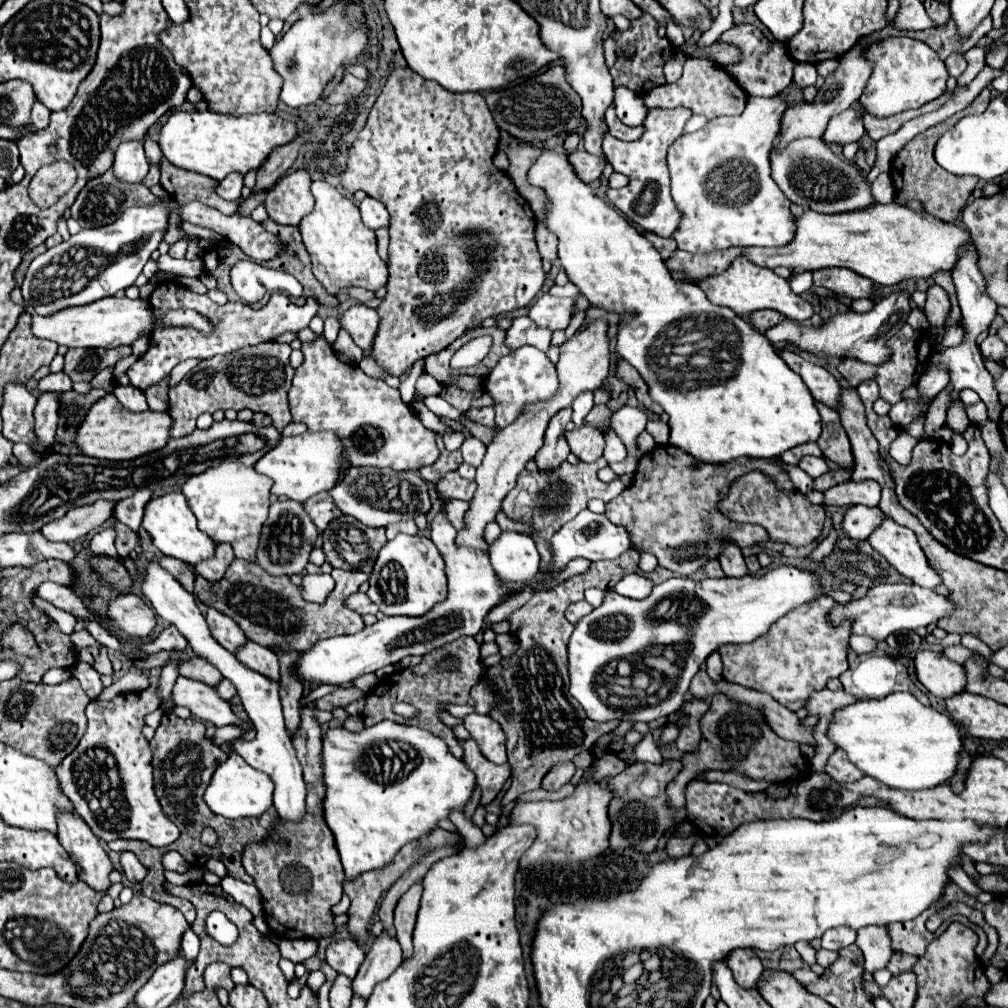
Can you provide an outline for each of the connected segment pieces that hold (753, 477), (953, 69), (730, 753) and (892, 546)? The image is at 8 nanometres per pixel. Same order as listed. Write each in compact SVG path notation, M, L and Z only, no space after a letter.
M749 472L749 474L741 476L731 486L729 496L721 502L721 512L725 512L735 522L759 524L769 532L769 538L773 542L791 544L795 548L815 542L819 538L819 534L823 530L823 522L825 522L823 506L809 504L805 494L801 494L801 492L797 492L793 496L779 492L777 486L773 486L773 482L767 480L761 472Z
M951 54L945 60L945 64L947 64L947 70L949 70L951 76L961 76L965 72L965 68L967 68L967 60L961 54Z
M717 694L711 698L711 708L701 720L701 732L703 740L699 744L699 750L685 754L683 770L673 780L673 784L667 786L669 804L675 808L683 808L687 784L703 770L735 770L751 776L753 780L765 778L769 782L793 782L791 778L807 776L809 772L809 762L801 754L797 742L779 738L769 728L769 724L765 724L765 716L761 716L759 710L729 700L729 696L725 694Z
M889 516L869 536L869 544L913 584L919 584L921 588L937 588L941 584L941 576L929 566L915 534L909 528L895 524Z

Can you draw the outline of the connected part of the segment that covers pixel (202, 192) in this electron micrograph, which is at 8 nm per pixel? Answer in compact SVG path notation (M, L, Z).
M165 156L161 158L161 186L165 188L165 192L169 192L169 196L177 200L180 206L185 206L187 202L193 202L193 200L199 200L211 208L217 208L219 212L235 214L237 210L235 202L225 202L223 198L217 196L215 192L217 180L197 174L197 172L177 168L169 164Z

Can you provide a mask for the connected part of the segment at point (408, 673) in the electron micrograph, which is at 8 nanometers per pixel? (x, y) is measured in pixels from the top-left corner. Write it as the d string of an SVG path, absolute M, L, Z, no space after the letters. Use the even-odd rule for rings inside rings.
M463 636L439 650L433 650L429 654L423 656L423 662L419 666L413 668L405 668L399 672L393 672L389 678L385 678L383 682L379 682L379 686L375 690L371 690L367 694L367 704L363 710L363 720L365 726L373 726L381 720L395 720L397 722L397 714L393 712L393 704L395 702L409 702L415 708L419 708L419 716L413 720L405 720L409 726L417 726L417 728L425 728L429 732L433 732L435 736L443 738L449 746L449 752L461 760L463 752L461 752L461 744L455 738L453 730L449 726L445 726L439 720L439 712L447 706L447 704L469 704L473 706L473 698L469 696L469 688L473 688L473 684L477 684L477 680L481 680L481 676L485 676L485 668L481 664L481 656L479 656L479 644L475 642L475 638L471 636ZM453 656L457 660L457 668L449 670L445 666L441 666L441 662Z

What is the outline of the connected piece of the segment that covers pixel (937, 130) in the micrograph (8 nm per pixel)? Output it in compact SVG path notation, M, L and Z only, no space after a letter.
M985 88L983 94L981 94L969 108L965 108L963 112L951 116L951 118L945 120L943 124L933 126L933 128L929 128L929 130L917 134L913 140L909 140L909 142L895 154L895 158L893 158L893 162L891 162L891 170L889 170L891 180L893 180L893 184L895 184L895 190L897 190L897 194L895 194L895 198L893 198L895 204L905 206L909 200L919 200L919 202L923 204L923 210L925 210L925 212L929 212L929 214L933 214L933 216L937 216L937 218L941 218L941 220L945 220L945 222L955 222L955 220L959 218L961 210L963 210L965 204L967 204L967 198L971 196L971 192L975 190L975 186L977 186L979 180L977 180L975 176L953 176L953 174L945 172L945 170L935 162L935 158L933 158L933 148L935 148L937 140L943 136L943 132L947 132L947 130L949 130L953 124L957 124L963 116L981 114L981 112L987 108L987 104L989 104L989 90Z

